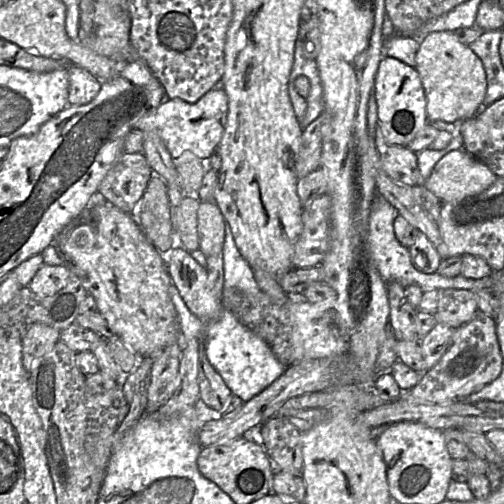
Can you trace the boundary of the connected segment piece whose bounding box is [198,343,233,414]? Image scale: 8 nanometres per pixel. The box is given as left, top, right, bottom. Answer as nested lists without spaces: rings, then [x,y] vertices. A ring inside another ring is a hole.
[[[199,343],[198,383],[199,399],[210,408],[226,414],[225,409],[233,393],[208,361],[203,343]]]

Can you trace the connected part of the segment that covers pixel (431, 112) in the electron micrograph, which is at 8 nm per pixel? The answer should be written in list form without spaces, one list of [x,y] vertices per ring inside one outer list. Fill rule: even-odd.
[[[433,32],[421,39],[415,60],[426,96],[429,120],[462,122],[474,117],[483,108],[487,89],[483,63],[469,46],[459,41],[455,32]]]

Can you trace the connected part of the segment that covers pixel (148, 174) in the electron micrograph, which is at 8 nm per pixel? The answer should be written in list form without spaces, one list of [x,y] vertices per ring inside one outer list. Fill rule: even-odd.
[[[123,152],[102,179],[97,195],[119,210],[130,213],[153,174],[143,152]]]

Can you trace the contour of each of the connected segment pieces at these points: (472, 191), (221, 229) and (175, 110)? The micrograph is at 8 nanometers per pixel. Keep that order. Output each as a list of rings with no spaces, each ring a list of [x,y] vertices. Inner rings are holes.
[[[458,149],[435,164],[423,186],[445,203],[477,195],[496,179],[497,176],[488,166],[465,150]]]
[[[200,201],[197,210],[199,248],[206,257],[221,255],[225,241],[225,219],[213,201]]]
[[[211,89],[195,103],[187,103],[180,99],[163,100],[157,108],[137,121],[135,128],[143,133],[157,133],[173,159],[184,153],[207,159],[222,138],[227,111],[228,98],[225,91]]]

